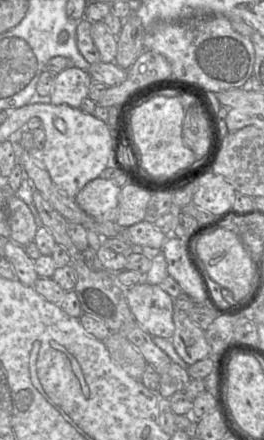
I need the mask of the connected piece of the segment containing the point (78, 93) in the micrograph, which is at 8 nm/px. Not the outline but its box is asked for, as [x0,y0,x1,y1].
[51,67,92,108]

